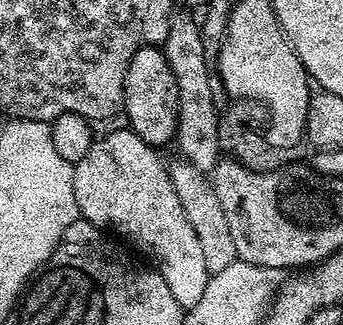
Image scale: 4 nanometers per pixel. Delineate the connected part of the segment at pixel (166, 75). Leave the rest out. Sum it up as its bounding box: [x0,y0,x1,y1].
[122,46,178,149]

